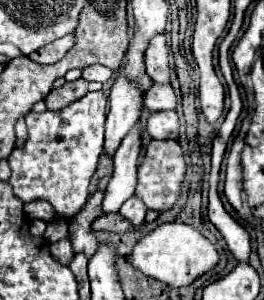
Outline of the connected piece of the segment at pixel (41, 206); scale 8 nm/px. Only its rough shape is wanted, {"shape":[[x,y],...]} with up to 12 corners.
{"shape":[[46,201],[24,205],[30,219],[42,219],[46,223],[56,219],[54,209]]}

